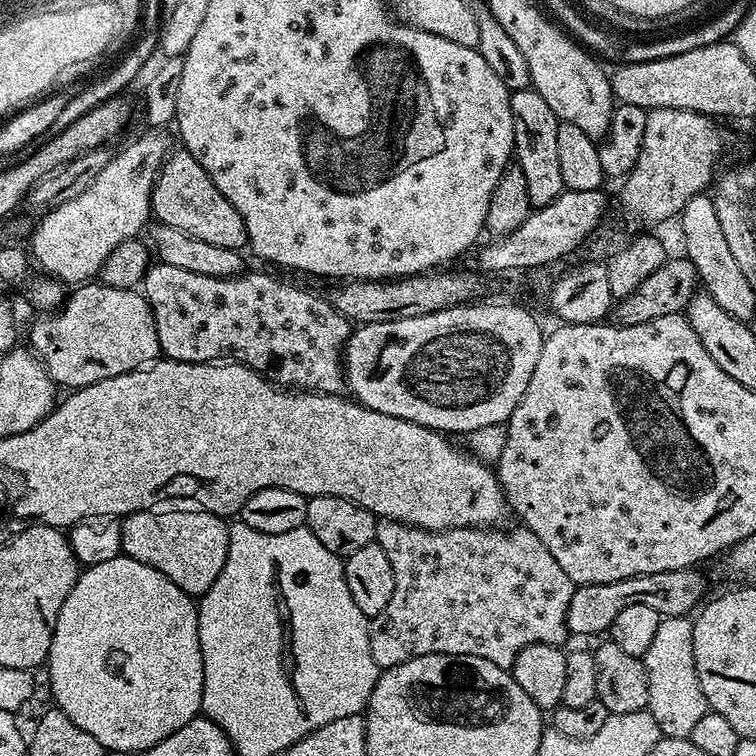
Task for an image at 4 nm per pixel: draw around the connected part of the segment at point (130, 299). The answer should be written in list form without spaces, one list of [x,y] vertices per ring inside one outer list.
[[[85,282],[77,287],[76,293],[69,295],[65,299],[63,305],[47,314],[37,315],[36,321],[32,324],[32,344],[30,343],[31,351],[36,353],[36,357],[44,363],[44,369],[50,374],[50,378],[58,386],[65,384],[65,389],[75,390],[85,388],[94,382],[102,382],[106,378],[114,378],[118,374],[126,374],[127,372],[135,372],[143,369],[145,366],[153,363],[161,355],[160,343],[158,342],[158,334],[154,326],[154,314],[150,310],[148,300],[145,298],[143,291],[136,288],[115,288],[103,282]]]

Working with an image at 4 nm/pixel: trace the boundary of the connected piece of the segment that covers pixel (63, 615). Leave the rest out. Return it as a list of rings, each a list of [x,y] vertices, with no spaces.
[[[123,554],[110,558],[110,562],[89,564],[77,576],[70,594],[66,594],[66,602],[62,602],[62,610],[58,610],[58,622],[54,626],[54,638],[50,642],[46,661],[50,674],[50,686],[53,688],[52,699],[55,707],[65,712],[74,722],[74,726],[82,726],[86,734],[98,738],[98,742],[109,753],[136,752],[143,754],[158,742],[170,738],[174,730],[182,730],[186,722],[201,715],[202,694],[204,693],[204,663],[202,662],[202,646],[198,638],[198,604],[191,596],[187,596],[166,574],[154,570],[154,566],[146,566],[146,562],[138,562]]]

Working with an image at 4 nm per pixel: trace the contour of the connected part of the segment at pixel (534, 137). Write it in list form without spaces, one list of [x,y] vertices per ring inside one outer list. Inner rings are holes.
[[[529,86],[518,88],[512,92],[512,113],[514,114],[514,149],[515,163],[520,165],[522,175],[526,178],[526,187],[530,194],[533,208],[541,208],[564,191],[562,169],[558,162],[558,126],[561,121],[556,119],[554,110],[546,106],[542,94]]]

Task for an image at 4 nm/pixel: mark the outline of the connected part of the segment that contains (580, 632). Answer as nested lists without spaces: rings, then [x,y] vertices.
[[[683,568],[677,572],[626,578],[622,582],[579,585],[573,591],[570,610],[566,614],[569,633],[573,637],[596,636],[599,632],[607,633],[612,627],[614,618],[618,618],[618,613],[626,610],[626,606],[635,606],[637,602],[641,606],[654,606],[654,610],[658,610],[661,617],[687,617],[705,599],[704,580],[698,573],[699,571],[691,568]]]

